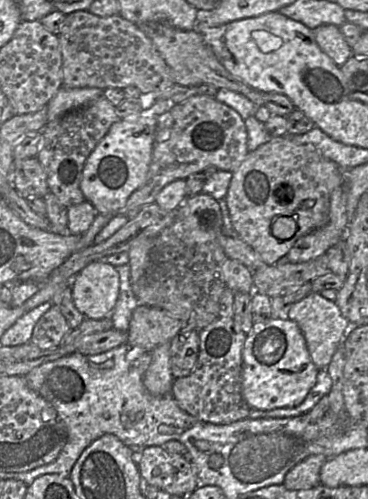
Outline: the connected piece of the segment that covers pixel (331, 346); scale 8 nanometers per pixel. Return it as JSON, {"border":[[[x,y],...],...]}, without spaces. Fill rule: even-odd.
{"border":[[[311,292],[300,301],[289,306],[286,310],[286,318],[294,321],[300,328],[310,357],[318,369],[327,368],[336,349],[342,344],[352,327],[337,304],[321,296],[319,292]]]}

